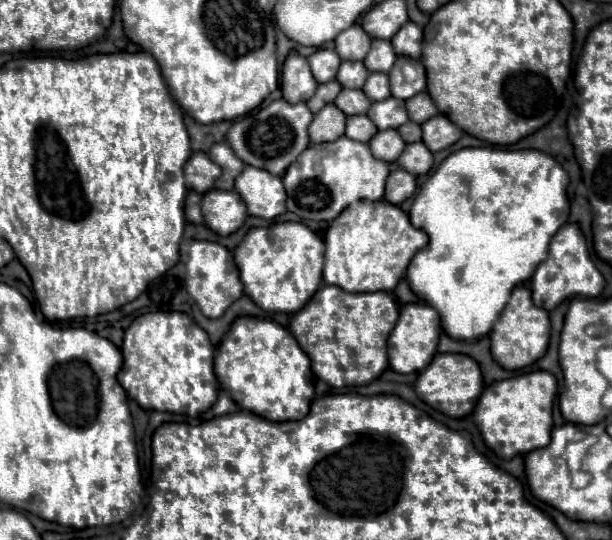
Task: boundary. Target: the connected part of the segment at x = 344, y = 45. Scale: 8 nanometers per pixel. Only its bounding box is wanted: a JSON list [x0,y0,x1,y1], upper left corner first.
[335,24,371,60]

